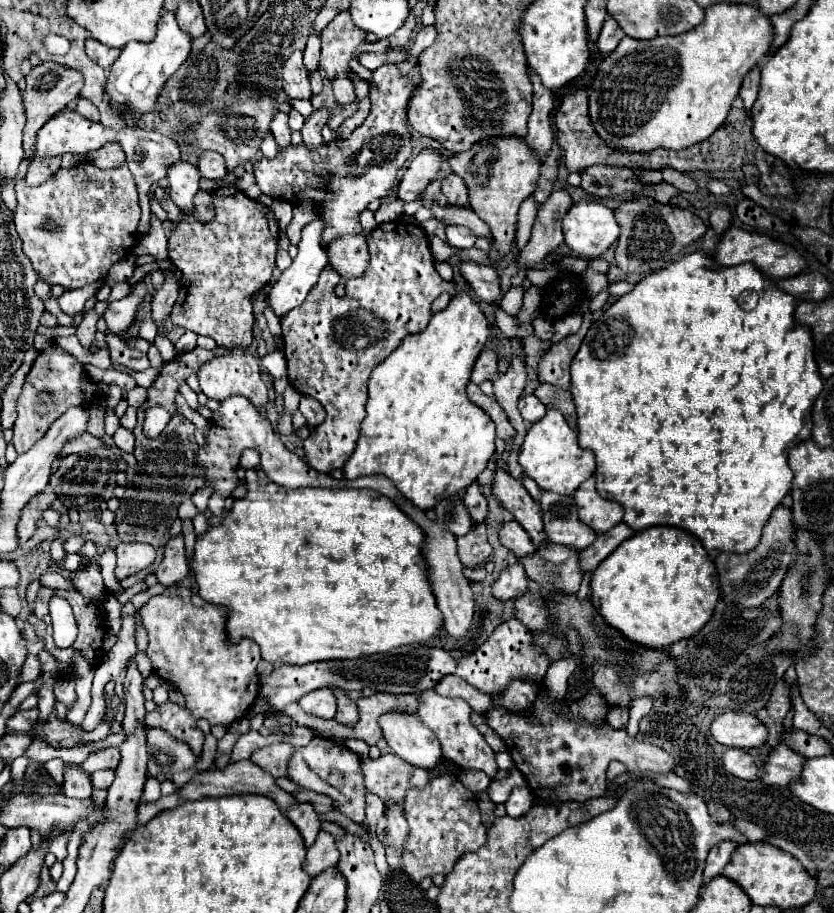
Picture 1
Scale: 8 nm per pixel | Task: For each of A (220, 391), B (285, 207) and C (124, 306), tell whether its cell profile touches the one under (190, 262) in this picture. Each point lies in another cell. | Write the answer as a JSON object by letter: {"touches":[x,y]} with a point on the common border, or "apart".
{"A":{"touches":[238,346]},"B":{"touches":[275,218]},"C":"apart"}

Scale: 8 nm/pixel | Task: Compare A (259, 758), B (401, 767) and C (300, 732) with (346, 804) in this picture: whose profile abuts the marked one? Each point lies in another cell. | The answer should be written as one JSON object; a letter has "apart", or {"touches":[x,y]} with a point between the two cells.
{"A":{"touches":[287,761]},"B":{"touches":[362,777]},"C":{"touches":[305,744]}}

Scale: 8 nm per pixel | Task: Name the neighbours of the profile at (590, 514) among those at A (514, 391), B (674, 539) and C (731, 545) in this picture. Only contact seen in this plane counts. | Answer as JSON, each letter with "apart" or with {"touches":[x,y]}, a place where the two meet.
{"A":"apart","B":"apart","C":{"touches":[608,498]}}

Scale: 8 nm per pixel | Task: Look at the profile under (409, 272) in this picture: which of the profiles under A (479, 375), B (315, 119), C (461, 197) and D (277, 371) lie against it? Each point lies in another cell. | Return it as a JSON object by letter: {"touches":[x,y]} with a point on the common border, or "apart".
{"A":"apart","B":"apart","C":"apart","D":{"touches":[286,362]}}

